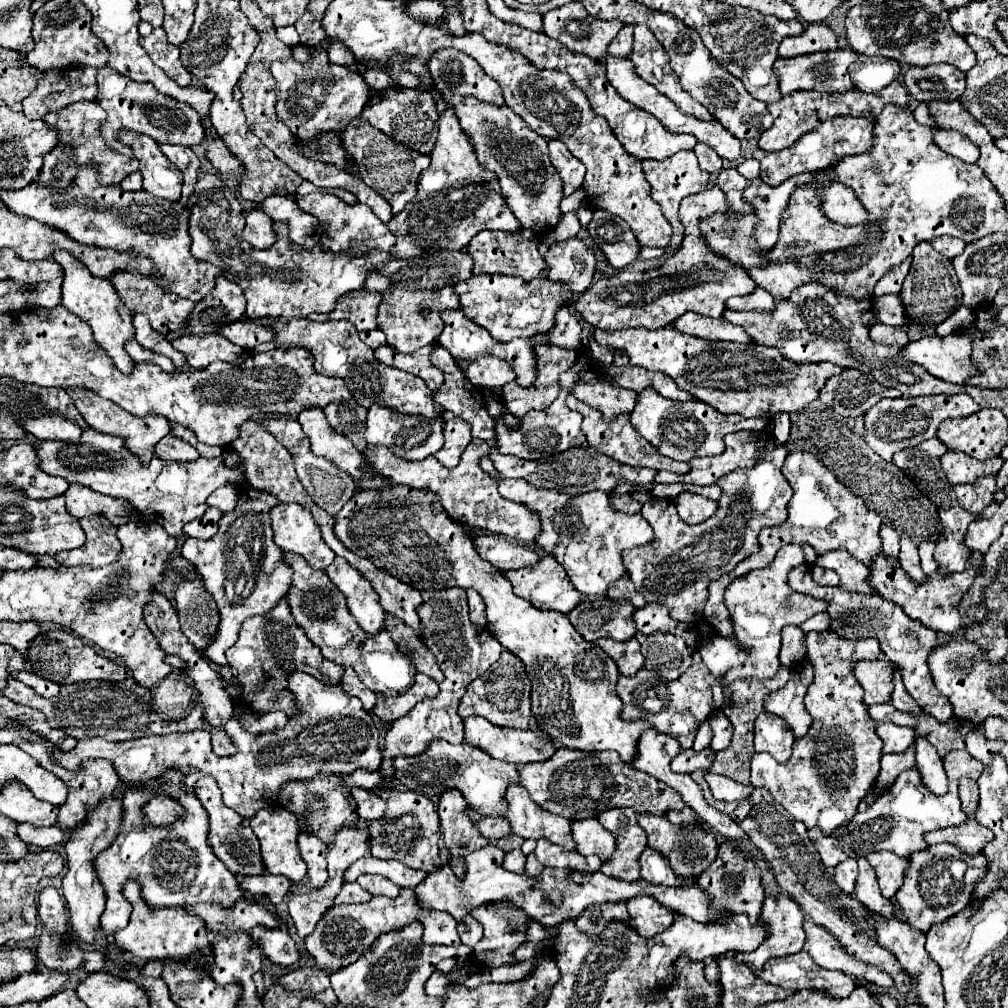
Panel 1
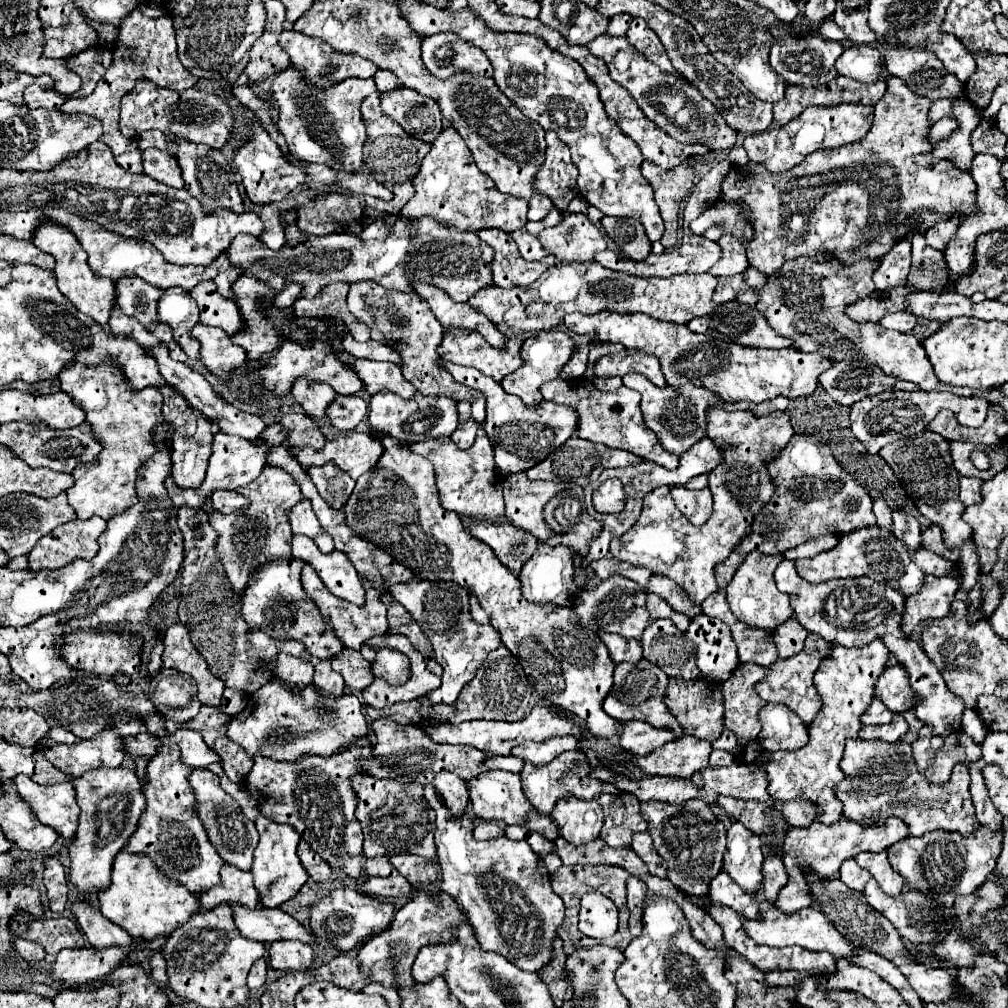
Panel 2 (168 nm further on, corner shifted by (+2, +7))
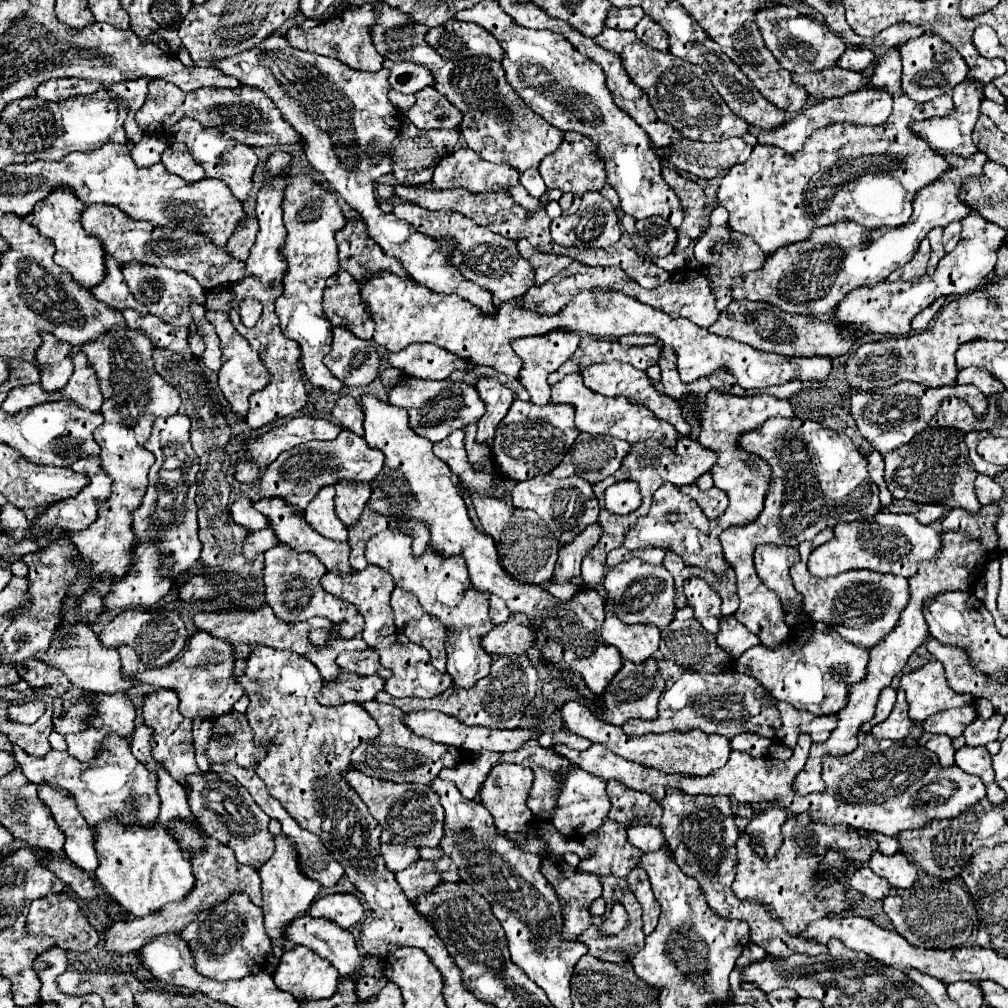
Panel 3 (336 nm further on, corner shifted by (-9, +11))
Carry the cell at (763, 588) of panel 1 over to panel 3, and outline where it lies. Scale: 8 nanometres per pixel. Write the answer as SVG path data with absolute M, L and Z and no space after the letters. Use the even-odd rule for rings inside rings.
M760 544L754 552L754 564L760 580L780 596L784 610L802 604L790 578L790 566L798 560L800 554L796 546Z

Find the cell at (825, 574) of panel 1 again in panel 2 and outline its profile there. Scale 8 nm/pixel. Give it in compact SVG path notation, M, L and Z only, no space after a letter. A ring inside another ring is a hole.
M877 526L871 528L861 528L855 530L847 536L839 538L837 548L823 552L815 558L809 560L797 560L797 572L809 580L809 582L827 582L833 578L873 578L879 584L885 586L893 586L897 592L901 592L905 598L913 596L915 592L919 592L921 584L923 584L923 576L953 576L955 580L959 580L961 584L961 574L955 568L955 564L949 564L947 560L943 560L941 556L927 552L923 548L919 548L913 556L909 556L907 548L895 538L893 532L881 530Z

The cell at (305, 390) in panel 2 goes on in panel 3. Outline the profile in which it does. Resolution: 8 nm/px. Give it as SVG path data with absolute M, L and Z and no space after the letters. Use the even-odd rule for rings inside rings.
M296 174L288 178L288 186L282 198L284 210L284 258L288 264L288 272L284 274L284 292L276 300L276 314L280 318L280 328L286 338L292 338L300 344L302 350L302 370L306 378L314 384L324 388L326 392L340 392L342 382L332 376L332 372L324 366L322 358L330 352L332 344L332 324L322 310L322 290L326 278L340 270L338 264L338 244L334 234L346 226L346 216L336 202L332 190L322 188L316 180Z

